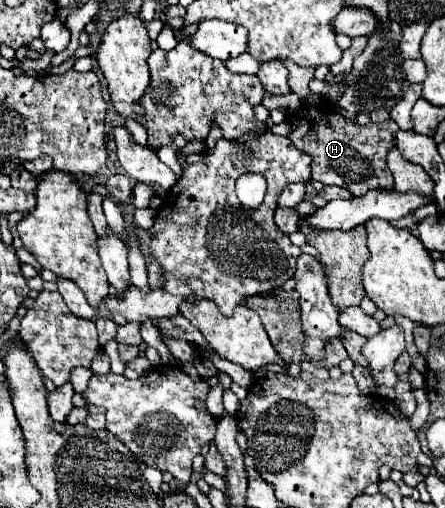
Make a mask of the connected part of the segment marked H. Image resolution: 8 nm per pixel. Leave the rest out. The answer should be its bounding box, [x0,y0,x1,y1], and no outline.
[283,61,399,197]

